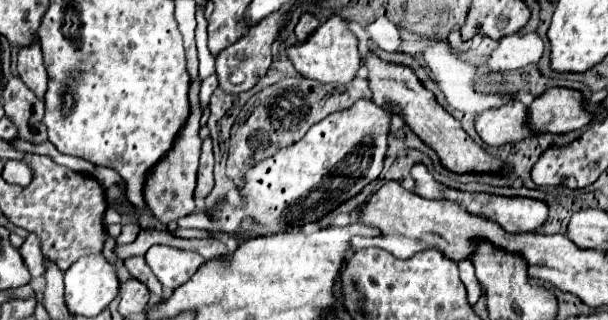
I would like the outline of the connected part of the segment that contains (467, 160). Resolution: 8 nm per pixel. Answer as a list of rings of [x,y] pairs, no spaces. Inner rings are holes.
[[[368,52],[364,66],[368,68],[368,84],[372,90],[372,102],[390,110],[392,114],[398,114],[404,120],[404,124],[428,148],[432,148],[436,152],[440,164],[446,170],[450,170],[454,174],[470,174],[470,172],[474,172],[474,174],[498,174],[502,170],[502,160],[494,158],[482,146],[474,144],[474,140],[470,140],[468,134],[462,130],[460,122],[436,102],[434,94],[420,84],[420,80],[416,78],[416,74],[410,68],[384,62],[384,60],[376,58],[376,54],[372,54],[372,52]]]

